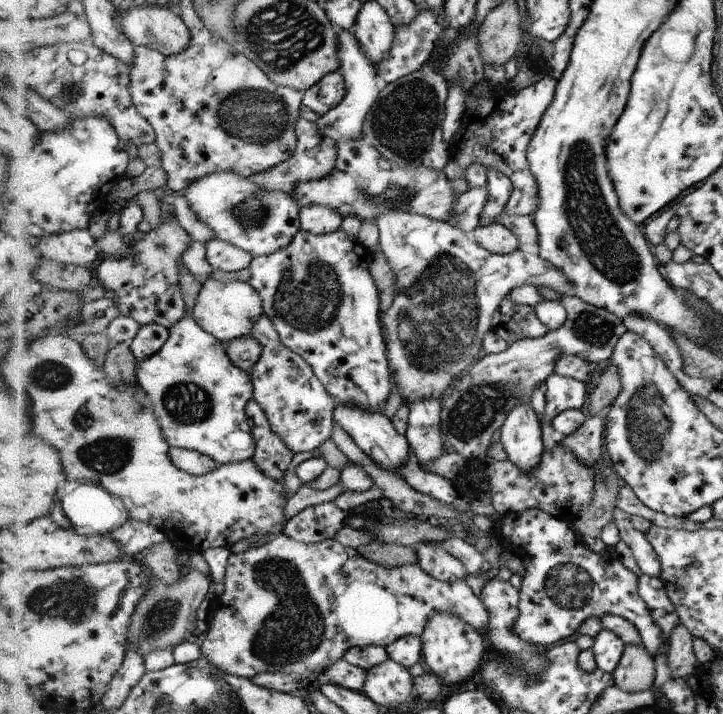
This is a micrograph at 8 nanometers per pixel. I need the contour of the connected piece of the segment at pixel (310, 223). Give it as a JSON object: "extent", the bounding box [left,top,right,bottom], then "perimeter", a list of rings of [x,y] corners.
{"extent":[300,206,345,234],"perimeter":[[[303,206],[300,208],[301,230],[310,234],[332,234],[341,228],[345,217],[326,206]]]}

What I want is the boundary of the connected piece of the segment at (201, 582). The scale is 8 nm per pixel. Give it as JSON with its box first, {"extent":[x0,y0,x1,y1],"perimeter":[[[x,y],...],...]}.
{"extent":[127,569,211,658],"perimeter":[[[194,569],[175,586],[169,588],[163,587],[159,581],[156,581],[134,613],[128,632],[127,648],[136,648],[144,658],[148,658],[152,656],[154,650],[160,648],[176,650],[178,646],[182,646],[182,642],[188,642],[187,639],[192,632],[199,628],[197,615],[202,604],[209,600],[211,586],[211,578],[198,569]]]}

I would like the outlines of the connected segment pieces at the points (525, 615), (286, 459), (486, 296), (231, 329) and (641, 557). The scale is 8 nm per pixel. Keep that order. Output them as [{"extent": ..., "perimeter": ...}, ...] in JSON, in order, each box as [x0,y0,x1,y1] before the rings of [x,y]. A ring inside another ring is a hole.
[{"extent":[502,510,669,660],"perimeter":[[[524,510],[516,518],[502,542],[525,561],[526,572],[519,590],[521,615],[514,624],[514,632],[522,640],[548,646],[570,638],[592,616],[618,615],[636,626],[643,647],[655,660],[658,654],[667,654],[669,640],[654,622],[649,606],[637,590],[640,577],[630,572],[614,551],[601,554],[591,551],[570,530],[569,522],[556,520],[542,510]]]},{"extent":[247,398,294,480],"perimeter":[[[255,398],[250,401],[247,414],[250,424],[253,425],[254,436],[257,437],[258,450],[253,459],[258,463],[258,468],[274,480],[284,480],[294,454],[280,436],[272,432],[266,413]]]},{"extent":[374,210,574,403],"perimeter":[[[390,210],[374,221],[379,230],[379,250],[389,261],[397,276],[396,296],[392,307],[381,312],[381,327],[388,345],[389,367],[393,388],[398,389],[406,403],[424,398],[442,398],[444,388],[464,368],[472,364],[482,338],[492,330],[492,314],[499,310],[500,300],[510,294],[510,288],[524,285],[547,287],[564,296],[574,297],[574,284],[560,268],[544,260],[537,249],[518,249],[510,254],[494,254],[474,244],[462,230],[448,222],[411,212]]]},{"extent":[194,279,262,342],"perimeter":[[[216,279],[207,280],[203,283],[198,304],[194,311],[194,317],[206,332],[210,332],[222,340],[232,342],[237,338],[244,338],[252,334],[252,328],[262,318],[262,296],[249,281],[227,281]]]},{"extent":[612,506,661,577],"perimeter":[[[614,506],[612,522],[619,530],[619,538],[628,545],[628,548],[631,548],[642,573],[651,577],[659,577],[661,575],[660,559],[646,535],[632,526],[630,514]]]}]

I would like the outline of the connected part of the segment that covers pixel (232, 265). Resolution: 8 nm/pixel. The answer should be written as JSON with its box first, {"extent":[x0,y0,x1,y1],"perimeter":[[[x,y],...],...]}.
{"extent":[208,240,254,272],"perimeter":[[[210,240],[208,244],[208,260],[212,263],[215,270],[226,272],[240,272],[244,268],[250,268],[254,254],[246,252],[244,248],[230,244],[226,240]]]}

